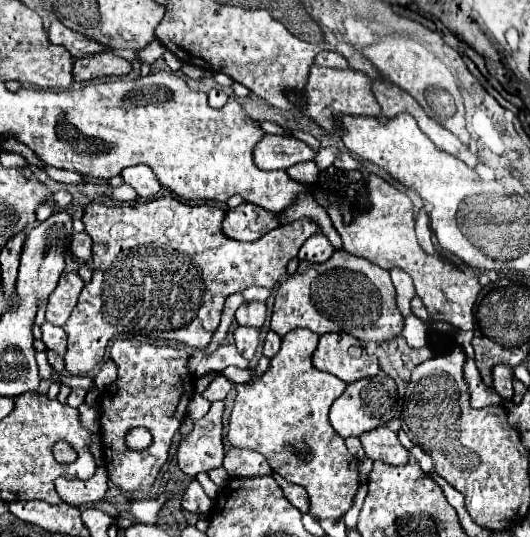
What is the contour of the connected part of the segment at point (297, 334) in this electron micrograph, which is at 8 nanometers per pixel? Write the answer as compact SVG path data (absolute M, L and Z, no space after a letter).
M290 331L282 337L282 347L262 377L235 385L238 395L228 423L228 441L232 447L262 453L272 471L304 487L310 495L310 515L320 521L344 517L360 487L360 477L358 459L348 453L344 439L328 421L330 405L344 393L346 383L312 365L318 339L314 331Z

